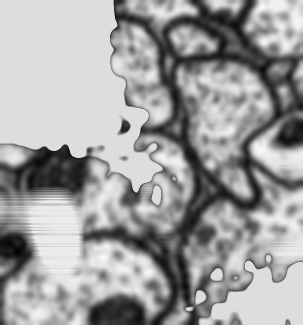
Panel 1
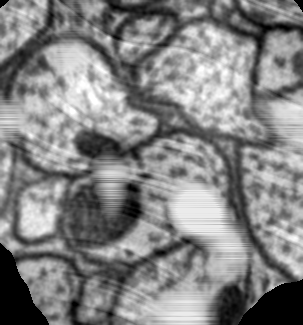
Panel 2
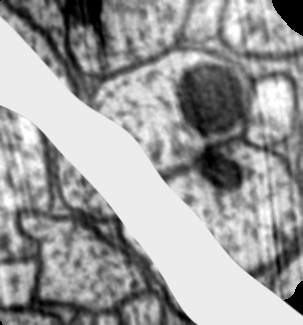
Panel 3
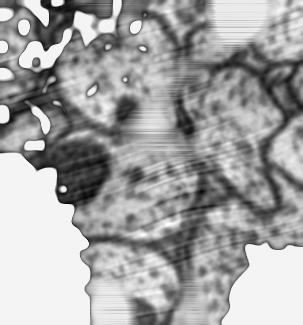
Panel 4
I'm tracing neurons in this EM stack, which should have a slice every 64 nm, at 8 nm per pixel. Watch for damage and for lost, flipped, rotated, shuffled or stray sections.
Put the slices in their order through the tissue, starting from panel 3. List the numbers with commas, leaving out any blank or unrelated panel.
3, 2, 4, 1

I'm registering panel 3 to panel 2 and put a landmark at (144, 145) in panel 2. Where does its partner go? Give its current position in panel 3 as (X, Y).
(179, 165)

